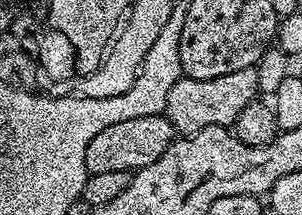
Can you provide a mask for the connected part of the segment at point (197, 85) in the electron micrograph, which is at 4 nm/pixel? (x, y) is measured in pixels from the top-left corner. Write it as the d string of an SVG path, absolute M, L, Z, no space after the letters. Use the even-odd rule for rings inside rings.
M255 67L238 70L237 73L225 74L218 78L197 79L181 75L170 90L166 115L181 137L191 138L198 130L210 126L231 129L238 114L257 99L260 92L258 74Z

